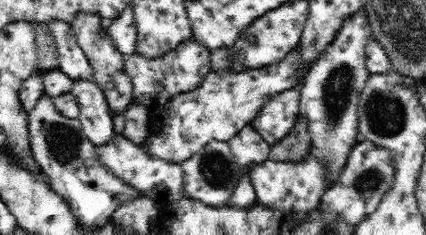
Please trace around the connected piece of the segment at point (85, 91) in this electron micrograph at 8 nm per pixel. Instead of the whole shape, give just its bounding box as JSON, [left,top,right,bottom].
[72,80,115,147]

